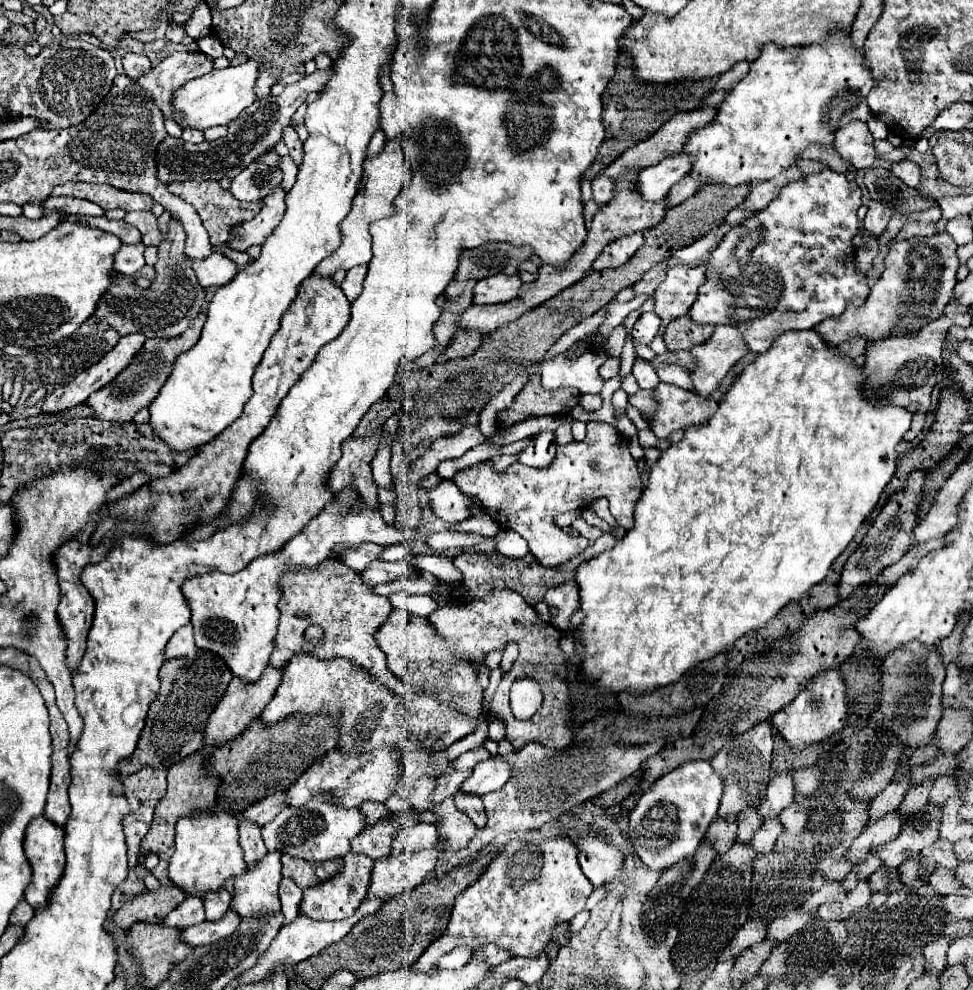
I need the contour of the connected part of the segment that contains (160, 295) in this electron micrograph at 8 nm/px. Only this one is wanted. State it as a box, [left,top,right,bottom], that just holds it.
[93,221,203,337]

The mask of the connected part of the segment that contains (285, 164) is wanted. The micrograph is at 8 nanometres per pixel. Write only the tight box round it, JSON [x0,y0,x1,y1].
[281,157,297,191]

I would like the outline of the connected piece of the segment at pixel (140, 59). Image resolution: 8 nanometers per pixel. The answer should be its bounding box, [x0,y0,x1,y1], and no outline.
[123,53,151,79]

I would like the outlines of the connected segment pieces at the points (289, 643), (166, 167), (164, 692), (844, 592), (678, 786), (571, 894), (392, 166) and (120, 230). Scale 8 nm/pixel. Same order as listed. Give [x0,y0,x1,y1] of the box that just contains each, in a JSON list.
[[271,559,421,710],[157,67,333,183],[119,651,231,775],[839,471,925,599],[629,761,723,871],[411,825,593,973],[315,137,409,277],[59,215,141,243]]

